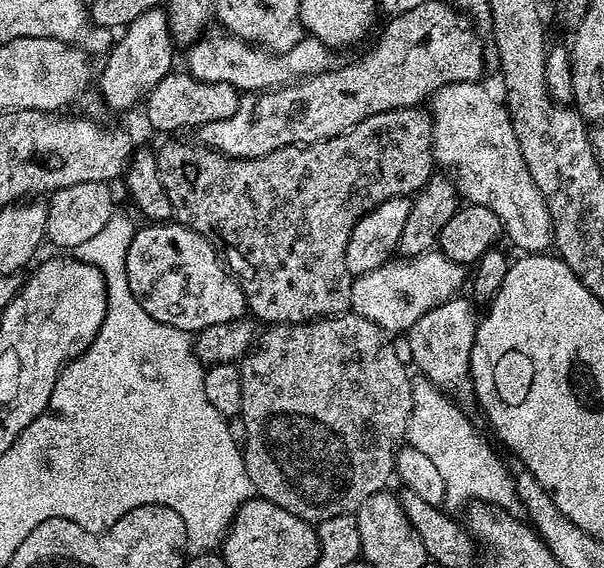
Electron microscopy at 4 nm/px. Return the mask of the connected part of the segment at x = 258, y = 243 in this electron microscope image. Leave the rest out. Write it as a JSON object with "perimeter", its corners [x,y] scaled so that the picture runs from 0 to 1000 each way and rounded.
{"perimeter":[[[675,188],[671,192],[646,192],[636,199],[626,199],[618,202],[611,210],[604,210],[598,217],[591,217],[583,227],[575,227],[570,234],[560,234],[556,241],[540,241],[530,248],[520,248],[510,255],[474,255],[465,259],[459,266],[452,266],[445,273],[437,276],[379,276],[374,269],[361,269],[358,262],[346,262],[334,252],[321,252],[315,255],[310,248],[290,248],[296,245],[276,245],[265,262],[260,262],[257,269],[258,294],[263,296],[265,322],[270,324],[272,342],[278,345],[280,357],[285,359],[286,382],[295,394],[311,396],[313,401],[323,403],[329,408],[334,417],[343,419],[351,431],[356,433],[358,440],[371,442],[376,438],[376,445],[382,452],[389,452],[389,461],[381,461],[379,472],[384,481],[389,482],[391,489],[401,496],[402,518],[409,521],[409,542],[419,553],[424,551],[432,563],[442,565],[435,569],[493,569],[498,565],[520,565],[531,558],[551,558],[563,551],[573,551],[581,540],[581,498],[584,493],[584,482],[575,475],[575,465],[571,463],[571,442],[578,435],[578,414],[584,407],[584,400],[604,380],[611,371],[618,371],[631,357],[637,357],[644,350],[652,347],[680,347],[682,343],[694,338],[717,310],[717,299],[722,296],[720,271],[714,266],[714,202],[705,190],[700,188]]]}

